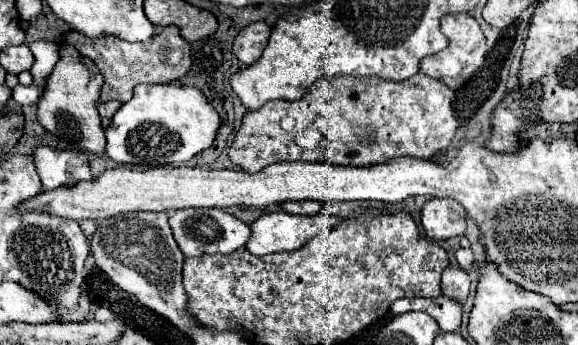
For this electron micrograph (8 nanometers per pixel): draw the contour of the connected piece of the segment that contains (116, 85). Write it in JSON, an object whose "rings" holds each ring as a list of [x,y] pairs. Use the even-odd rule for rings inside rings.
{"rings":[[[172,25],[160,29],[152,39],[142,41],[142,43],[128,43],[128,41],[120,41],[116,37],[104,37],[104,41],[88,41],[88,37],[84,37],[82,33],[76,33],[76,31],[66,33],[64,41],[74,45],[80,55],[90,57],[96,63],[96,67],[100,69],[100,73],[104,75],[104,87],[102,87],[100,101],[118,99],[118,101],[126,103],[132,99],[136,85],[140,85],[140,83],[148,83],[148,85],[172,83],[190,71],[190,43],[180,35],[180,29],[172,27]],[[172,47],[178,47],[184,53],[184,59],[178,65],[168,65],[168,61],[166,61],[166,55]]]}

